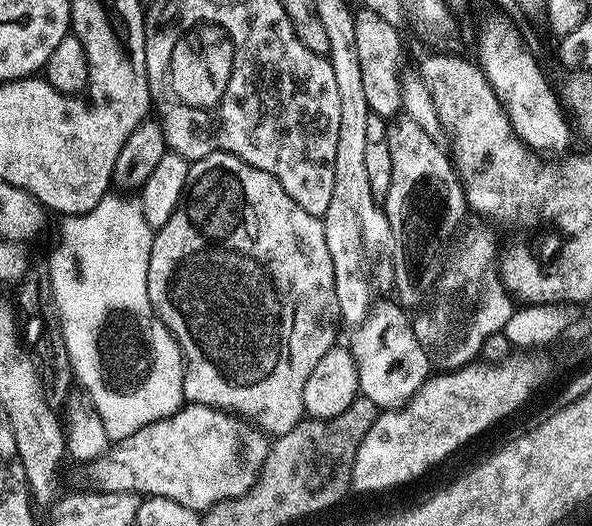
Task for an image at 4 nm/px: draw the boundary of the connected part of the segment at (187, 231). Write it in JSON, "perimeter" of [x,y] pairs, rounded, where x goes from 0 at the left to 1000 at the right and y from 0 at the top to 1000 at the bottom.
{"perimeter":[[[361,287],[353,291],[353,298],[328,304],[316,319],[313,359],[299,382],[299,394],[292,397],[292,413],[285,413],[285,420],[279,420],[279,428],[262,439],[258,473],[252,481],[248,548],[258,587],[302,650],[311,686],[309,757],[318,768],[361,774],[402,789],[458,831],[488,823],[488,816],[495,816],[514,795],[515,724],[522,724],[522,709],[529,709],[535,686],[542,686],[542,679],[549,679],[549,671],[568,658],[566,635],[576,624],[576,601],[563,527],[563,489],[556,489],[544,414],[515,405],[515,397],[508,397],[508,390],[502,390],[502,382],[495,382],[481,359],[475,359],[463,337],[383,287]]]}

